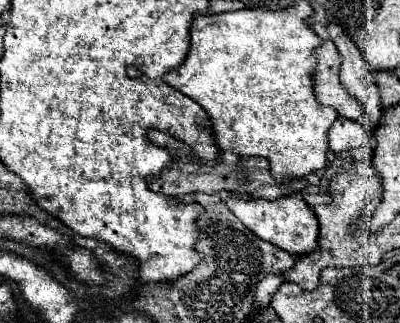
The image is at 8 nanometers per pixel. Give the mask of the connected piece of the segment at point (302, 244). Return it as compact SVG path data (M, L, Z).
M292 193L288 197L280 197L276 201L268 201L268 199L258 199L258 197L252 197L248 201L244 199L228 199L228 209L254 233L258 235L260 239L280 247L280 249L286 249L286 253L290 255L310 255L316 251L318 247L318 221L316 221L316 215L314 211L310 209L310 205L304 201L302 193Z

